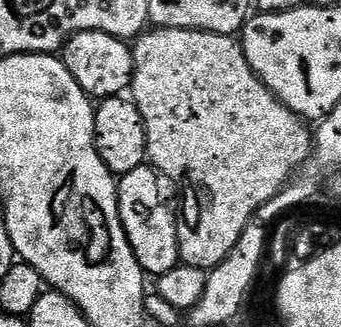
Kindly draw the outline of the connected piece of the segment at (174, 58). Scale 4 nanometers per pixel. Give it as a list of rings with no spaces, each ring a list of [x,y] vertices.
[[[151,28],[134,39],[131,55],[133,56],[133,76],[131,77],[129,94],[135,103],[135,107],[141,112],[143,127],[147,130],[147,157],[150,165],[164,179],[187,178],[183,182],[183,218],[181,214],[181,221],[178,223],[179,261],[184,266],[201,268],[210,272],[226,260],[229,252],[233,252],[237,240],[241,240],[241,234],[245,232],[246,226],[251,222],[258,210],[267,201],[271,201],[278,196],[280,190],[291,181],[296,171],[306,162],[313,145],[312,131],[310,129],[307,131],[308,123],[291,111],[255,75],[243,51],[242,41],[238,37],[229,34],[214,34],[204,30],[160,30]]]

